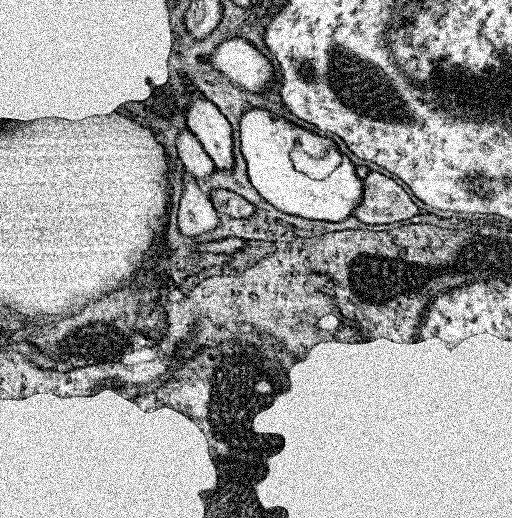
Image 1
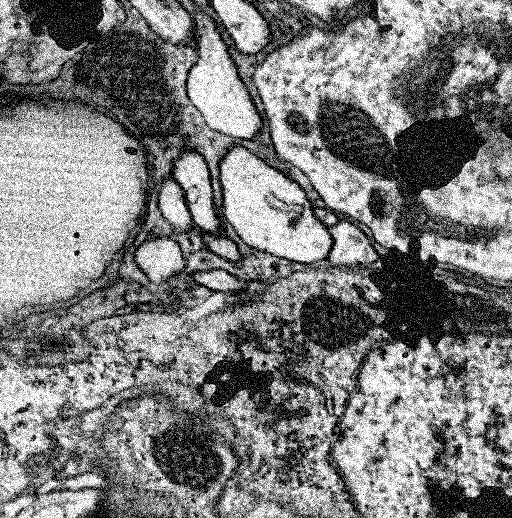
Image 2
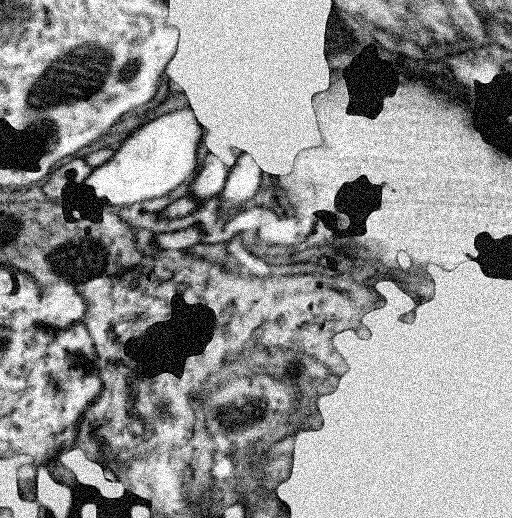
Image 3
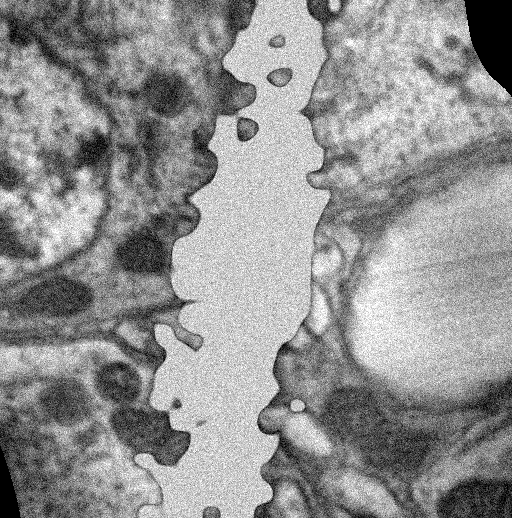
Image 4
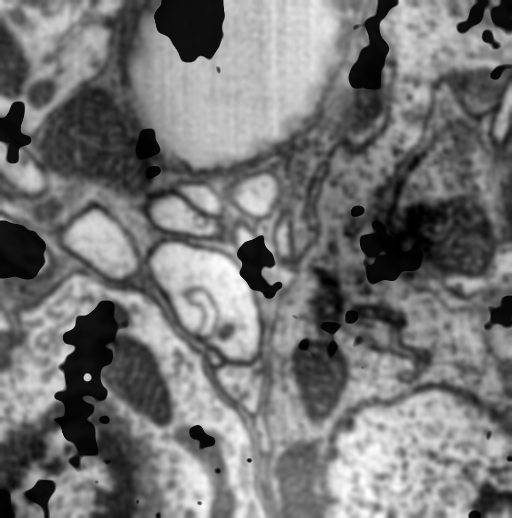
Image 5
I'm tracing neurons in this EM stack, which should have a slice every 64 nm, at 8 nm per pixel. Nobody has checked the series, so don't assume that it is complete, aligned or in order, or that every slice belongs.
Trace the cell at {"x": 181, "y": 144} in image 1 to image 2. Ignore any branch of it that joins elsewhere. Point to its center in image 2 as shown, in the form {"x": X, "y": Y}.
{"x": 172, "y": 204}

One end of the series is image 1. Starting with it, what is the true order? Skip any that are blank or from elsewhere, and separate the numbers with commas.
1, 5, 2, 3, 4

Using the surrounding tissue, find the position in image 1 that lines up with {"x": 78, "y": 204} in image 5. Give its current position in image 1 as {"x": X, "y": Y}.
{"x": 202, "y": 45}

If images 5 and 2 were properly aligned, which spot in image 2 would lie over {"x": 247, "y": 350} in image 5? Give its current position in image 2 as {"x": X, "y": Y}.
{"x": 315, "y": 247}

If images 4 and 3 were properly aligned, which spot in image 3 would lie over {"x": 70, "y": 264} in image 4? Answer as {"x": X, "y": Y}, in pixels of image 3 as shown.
{"x": 8, "y": 260}

